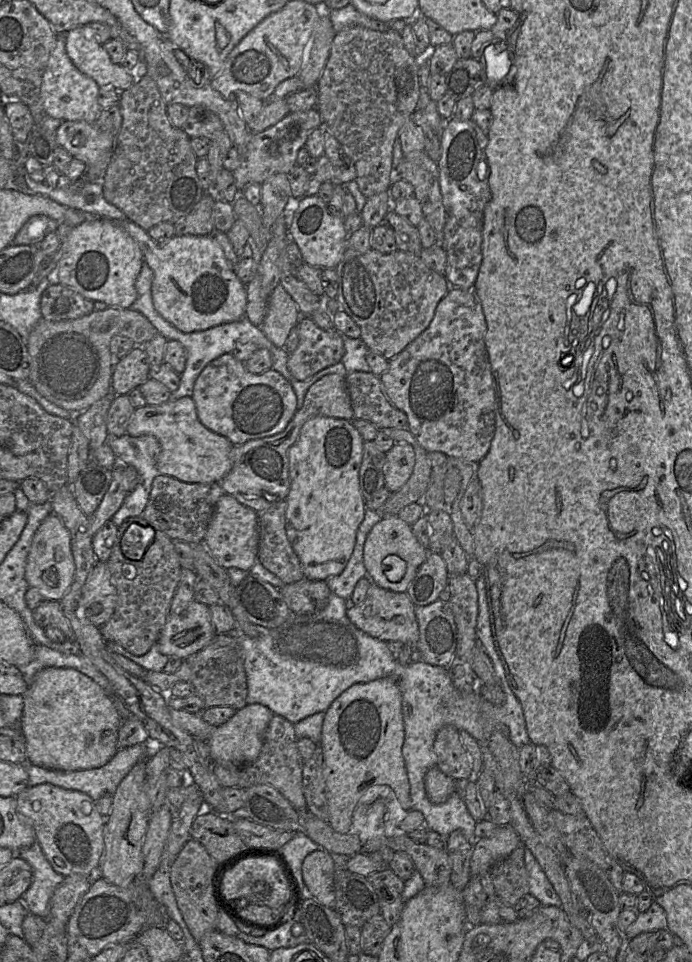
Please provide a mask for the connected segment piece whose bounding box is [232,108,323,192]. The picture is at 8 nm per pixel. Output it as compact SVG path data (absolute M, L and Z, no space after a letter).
M316 108L290 112L274 126L251 134L250 140L240 154L240 164L232 172L238 192L251 183L262 184L270 176L277 173L288 174L296 165L299 149L305 146L309 135L317 128L323 128L322 119Z

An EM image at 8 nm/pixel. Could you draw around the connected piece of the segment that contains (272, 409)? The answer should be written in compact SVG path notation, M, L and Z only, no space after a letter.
M231 353L216 358L204 368L195 381L192 398L201 423L211 431L226 437L234 446L282 432L298 410L293 387L281 373L272 368L261 374L251 373L245 364Z

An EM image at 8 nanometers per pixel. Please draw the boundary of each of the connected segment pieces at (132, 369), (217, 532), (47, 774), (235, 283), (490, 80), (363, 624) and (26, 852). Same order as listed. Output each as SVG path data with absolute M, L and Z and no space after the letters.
M135 346L120 360L116 360L113 368L111 391L114 395L128 395L137 389L148 378L150 363L141 346Z
M225 493L218 499L203 543L220 566L249 572L255 564L259 542L258 515L255 510L241 504L232 495Z
M147 740L143 743L136 744L131 747L117 750L116 754L103 766L87 770L77 771L59 771L50 770L34 765L32 763L25 763L24 766L28 773L28 785L35 786L42 783L51 783L53 785L83 792L90 796L94 801L99 800L105 794L114 795L118 785L122 779L129 773L133 766L148 757Z
M126 220L119 224L139 245L144 261L153 271L151 293L156 311L175 328L184 333L203 331L223 323L238 321L245 316L246 284L234 273L233 267L225 258L221 246L213 235L175 235L167 242L157 243L147 231L132 221Z
M496 40L484 48L479 58L486 72L486 85L493 90L507 81L512 66L509 47L498 47Z
M370 583L365 600L347 608L346 615L358 629L382 641L401 641L416 647L419 639L415 605L406 592L393 592Z
M37 840L32 846L19 850L17 855L24 859L32 870L32 882L22 896L22 902L29 913L47 918L50 899L58 885L63 882L64 876L52 868Z

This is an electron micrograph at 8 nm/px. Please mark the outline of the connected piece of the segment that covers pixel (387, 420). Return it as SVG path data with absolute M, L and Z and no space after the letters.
M355 371L345 381L355 419L369 421L379 430L407 427L406 414L390 402L379 376Z

